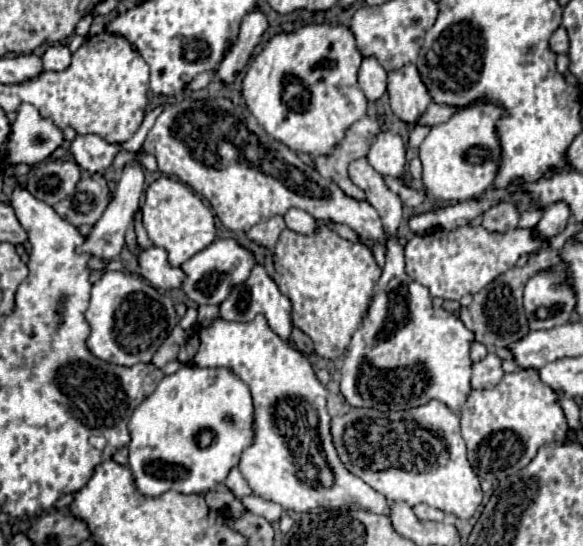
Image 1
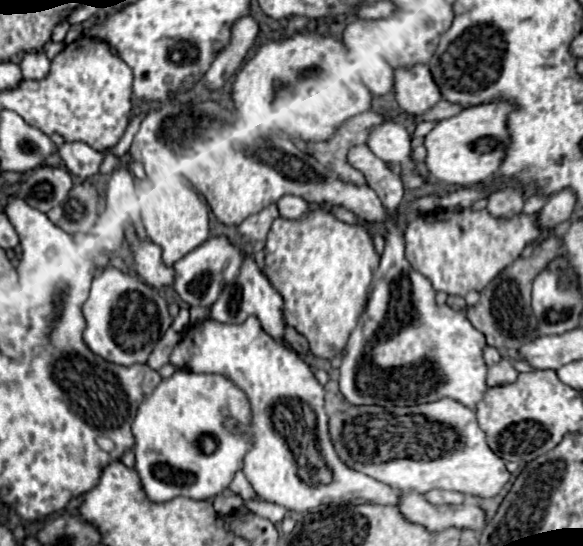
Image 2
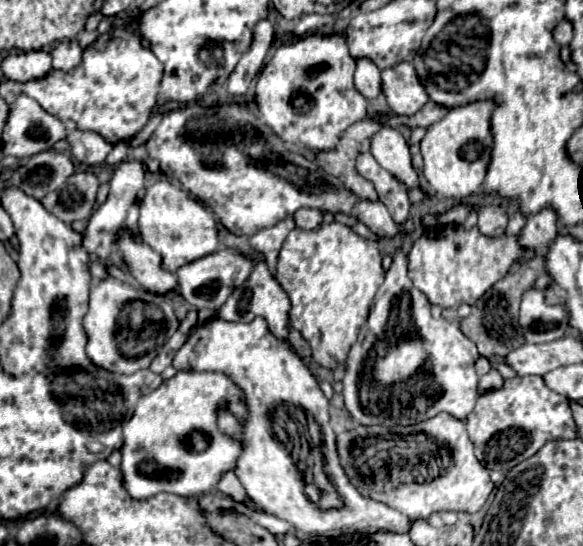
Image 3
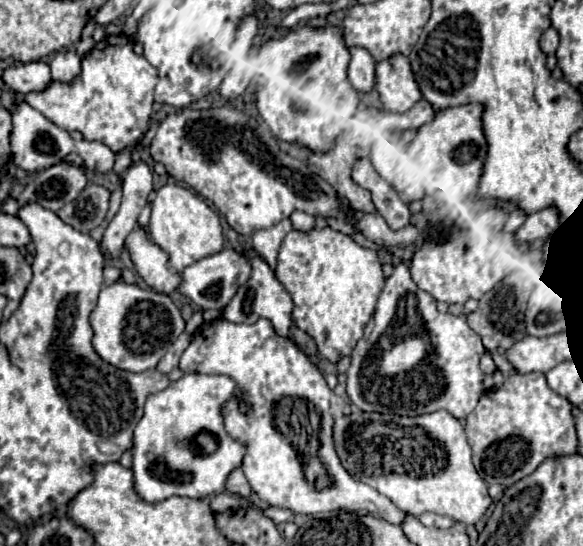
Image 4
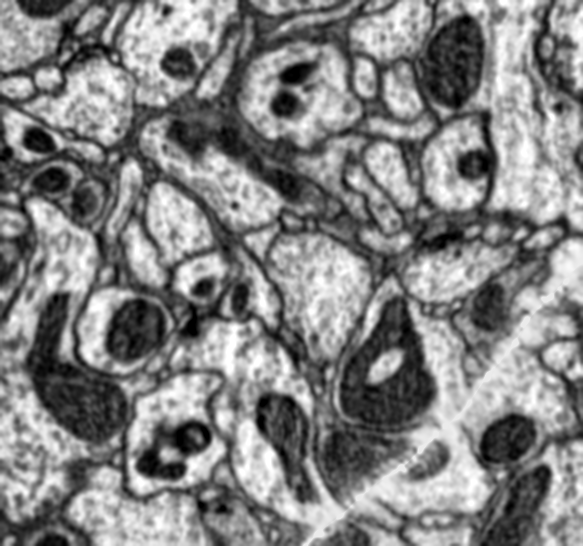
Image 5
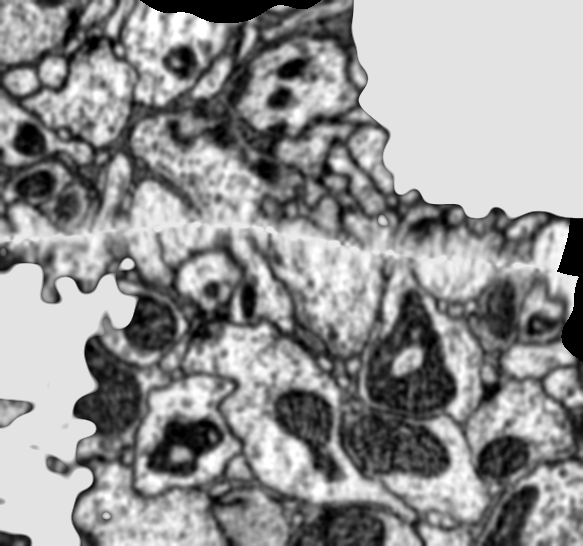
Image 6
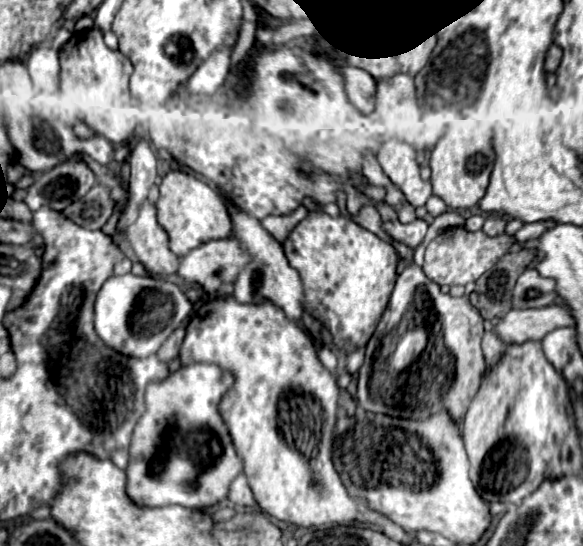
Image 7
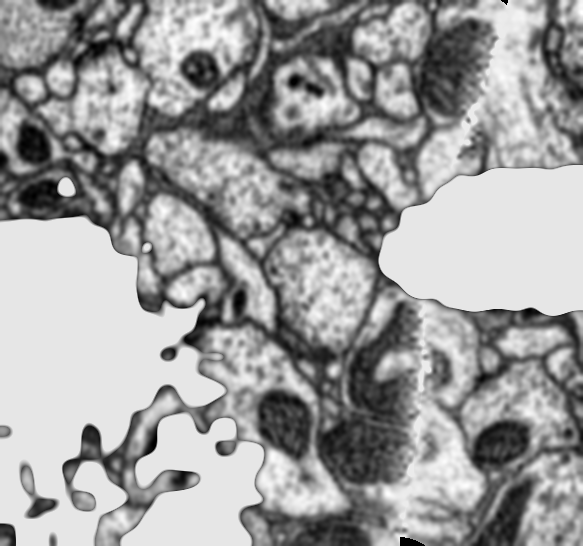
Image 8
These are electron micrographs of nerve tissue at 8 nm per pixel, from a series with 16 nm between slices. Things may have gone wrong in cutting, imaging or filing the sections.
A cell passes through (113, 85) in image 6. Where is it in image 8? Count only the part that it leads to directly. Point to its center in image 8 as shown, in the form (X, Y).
(107, 113)

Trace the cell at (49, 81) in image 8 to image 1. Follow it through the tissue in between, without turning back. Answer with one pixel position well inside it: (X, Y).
(58, 58)

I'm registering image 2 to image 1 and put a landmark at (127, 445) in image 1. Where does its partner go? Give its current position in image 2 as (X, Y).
(133, 448)

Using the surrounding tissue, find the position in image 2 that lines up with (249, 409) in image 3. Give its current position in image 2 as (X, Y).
(250, 409)

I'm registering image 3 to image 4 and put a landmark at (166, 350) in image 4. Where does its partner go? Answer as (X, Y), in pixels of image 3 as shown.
(160, 350)

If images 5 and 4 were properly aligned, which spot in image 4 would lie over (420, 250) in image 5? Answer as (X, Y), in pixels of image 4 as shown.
(427, 244)

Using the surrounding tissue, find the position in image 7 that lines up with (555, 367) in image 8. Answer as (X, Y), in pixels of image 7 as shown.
(553, 350)

